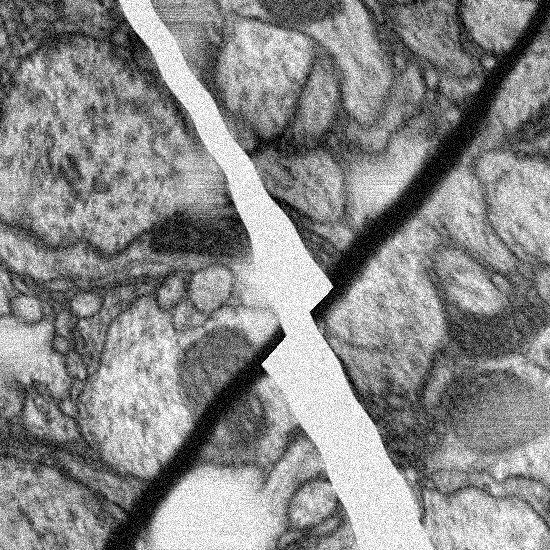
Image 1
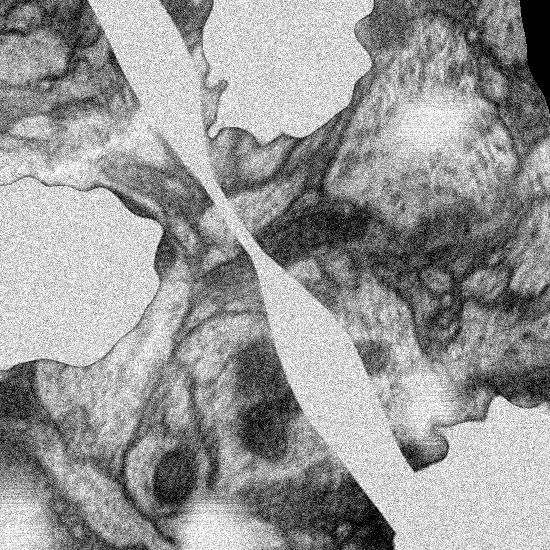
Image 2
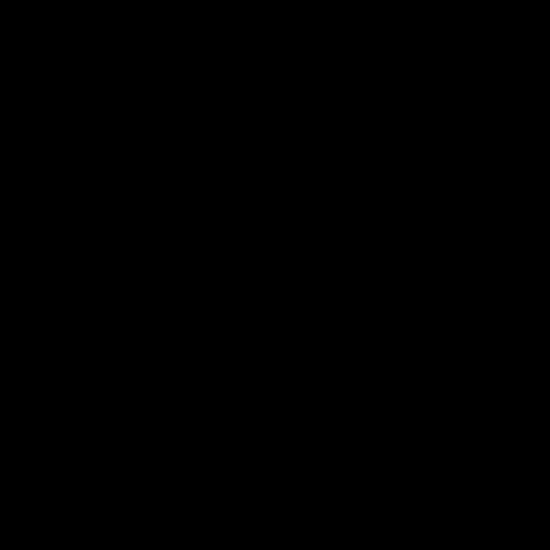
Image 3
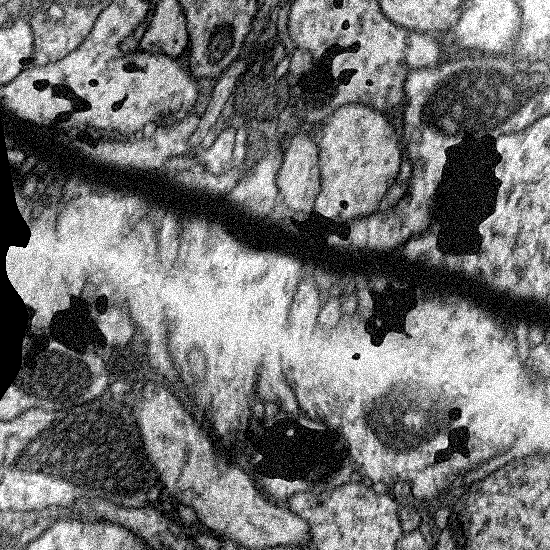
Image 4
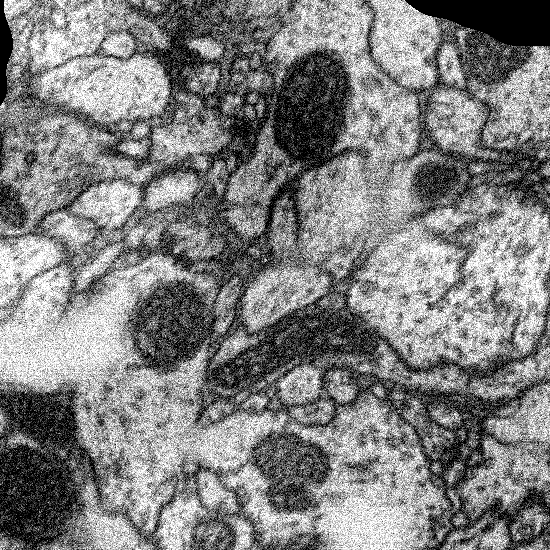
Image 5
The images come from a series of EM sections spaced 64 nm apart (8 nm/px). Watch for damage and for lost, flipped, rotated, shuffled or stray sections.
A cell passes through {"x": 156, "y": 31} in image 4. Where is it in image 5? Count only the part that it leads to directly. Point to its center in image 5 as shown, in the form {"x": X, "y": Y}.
{"x": 120, "y": 45}

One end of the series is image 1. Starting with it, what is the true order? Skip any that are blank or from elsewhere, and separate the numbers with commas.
1, 5, 2, 4

